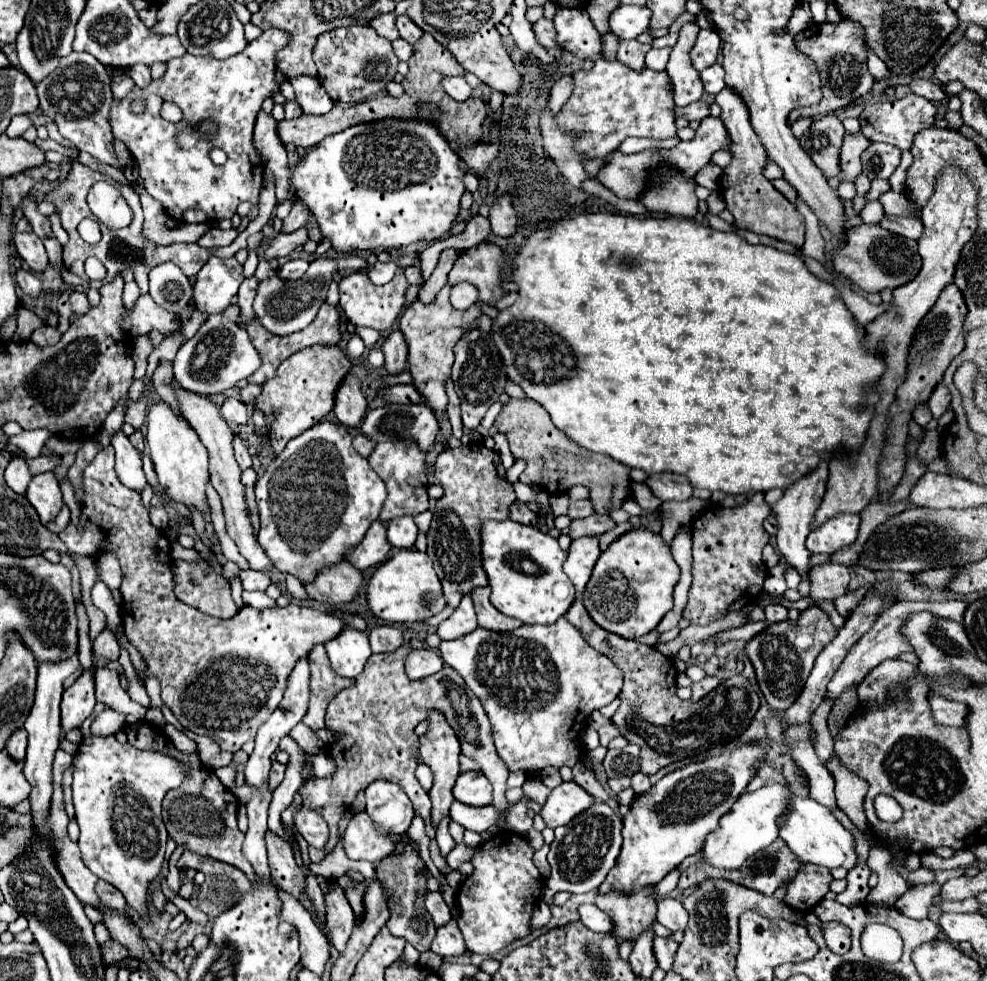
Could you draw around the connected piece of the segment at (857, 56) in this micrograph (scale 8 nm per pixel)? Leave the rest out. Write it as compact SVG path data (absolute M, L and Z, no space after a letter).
M843 20L839 24L827 24L827 22L825 24L811 24L795 36L795 44L801 52L815 54L815 64L819 68L821 82L823 82L823 98L813 108L793 110L791 122L799 120L799 118L819 118L829 112L835 112L837 108L843 108L843 106L855 102L857 98L865 96L873 88L875 78L869 76L869 70L867 70L861 34L863 34L861 24L851 22L851 20Z

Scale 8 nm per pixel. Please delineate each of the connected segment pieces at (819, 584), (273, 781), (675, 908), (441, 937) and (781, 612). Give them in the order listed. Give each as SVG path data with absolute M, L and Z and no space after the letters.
M823 562L811 568L811 598L813 600L835 600L847 592L849 568L847 564Z
M273 762L273 767L271 768L271 772L269 772L269 788L271 790L275 790L281 784L283 774L285 774L285 766L279 764L279 762Z
M663 898L657 902L659 910L657 910L657 922L661 922L665 928L669 928L671 932L677 930L685 930L689 924L689 914L685 912L683 904L679 900L673 898Z
M451 920L445 926L437 928L437 934L433 938L431 950L435 954L443 956L443 958L447 958L447 956L459 956L459 954L463 954L467 950L465 942L463 942L463 936L461 936L455 920Z
M769 604L769 606L765 608L765 616L767 616L767 622L787 620L787 608L781 606L781 604Z

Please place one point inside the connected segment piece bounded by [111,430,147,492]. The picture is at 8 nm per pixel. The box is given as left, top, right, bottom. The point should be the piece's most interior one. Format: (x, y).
(128, 465)

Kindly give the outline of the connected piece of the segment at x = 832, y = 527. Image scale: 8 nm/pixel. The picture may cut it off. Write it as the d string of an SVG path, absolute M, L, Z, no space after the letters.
M841 512L827 520L827 524L821 524L807 536L807 548L811 554L815 552L827 552L833 554L839 548L851 544L857 538L859 530L859 514L847 514Z

